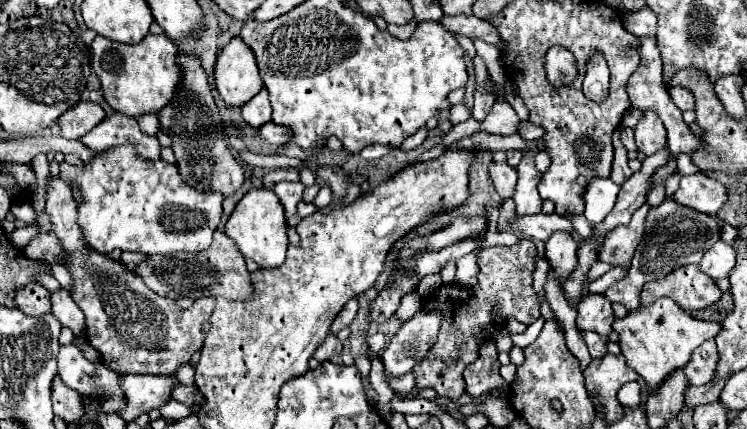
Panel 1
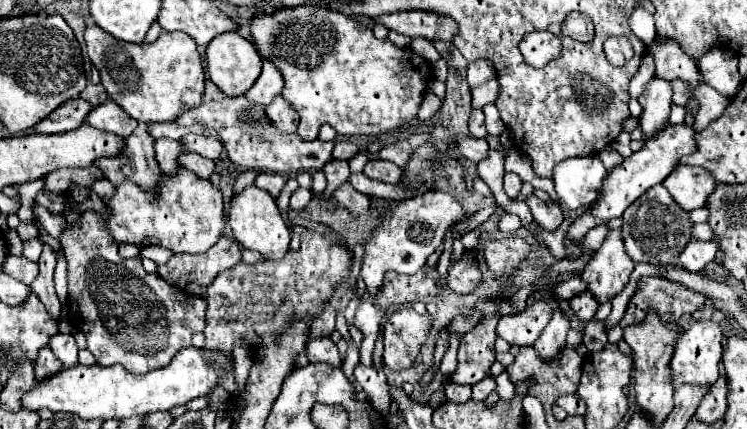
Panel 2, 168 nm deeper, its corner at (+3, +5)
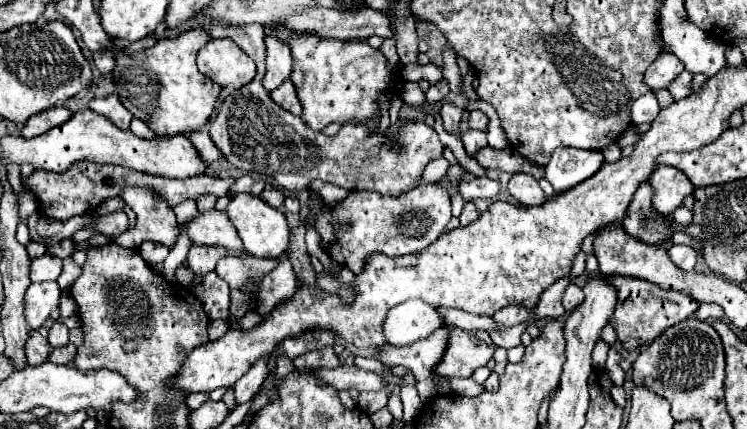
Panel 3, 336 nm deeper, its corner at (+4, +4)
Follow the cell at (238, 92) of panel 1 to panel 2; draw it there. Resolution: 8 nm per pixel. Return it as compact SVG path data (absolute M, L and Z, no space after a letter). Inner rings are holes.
M237 31L221 33L221 35L213 37L205 49L205 61L207 61L207 69L209 69L209 79L229 97L245 95L251 89L251 85L257 81L257 77L261 73L261 65L263 65L253 43L247 41L245 37L241 37Z

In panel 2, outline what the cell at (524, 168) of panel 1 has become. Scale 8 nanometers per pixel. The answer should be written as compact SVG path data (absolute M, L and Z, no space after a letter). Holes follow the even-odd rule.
M505 173L505 179L503 179L503 191L509 195L509 197L517 197L519 191L521 191L521 177L515 175L515 173Z

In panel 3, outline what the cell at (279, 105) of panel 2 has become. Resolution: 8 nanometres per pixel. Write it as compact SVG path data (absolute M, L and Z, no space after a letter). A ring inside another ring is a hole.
M286 80L280 88L272 90L272 92L270 92L270 96L272 96L272 100L274 100L278 106L282 106L284 110L292 112L294 116L300 116L302 108L300 108L300 102L298 102L298 98L296 98L294 84L292 84L290 80Z

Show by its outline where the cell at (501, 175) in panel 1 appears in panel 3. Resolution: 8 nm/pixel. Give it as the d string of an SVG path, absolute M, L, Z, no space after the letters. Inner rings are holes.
M448 102L442 104L440 108L440 116L442 116L442 122L444 122L444 130L450 132L450 134L456 134L456 136L462 136L460 132L460 118L462 118L462 108L458 106L452 106Z

